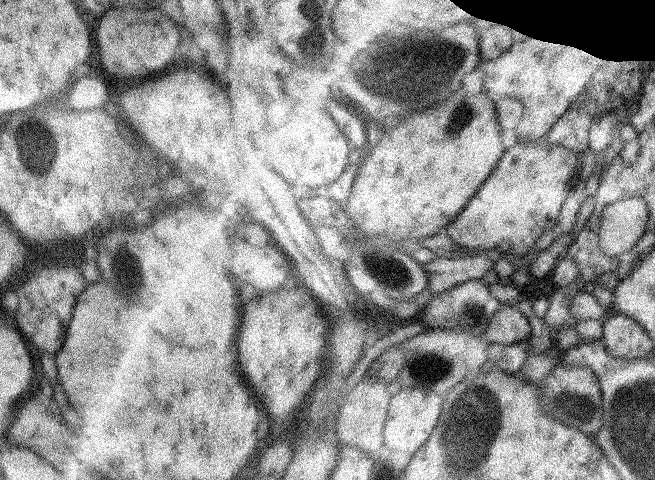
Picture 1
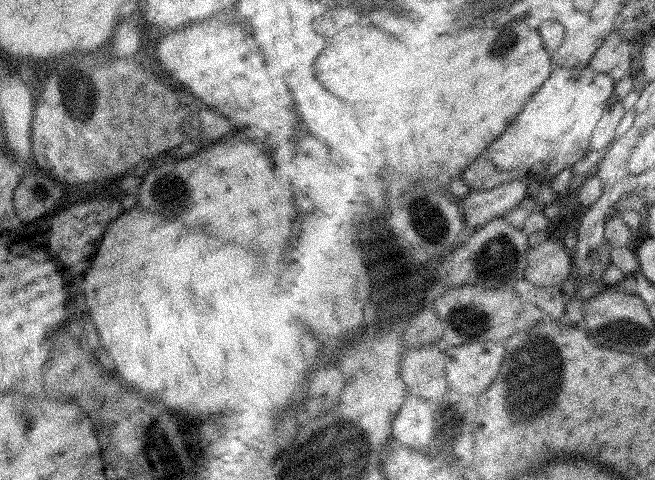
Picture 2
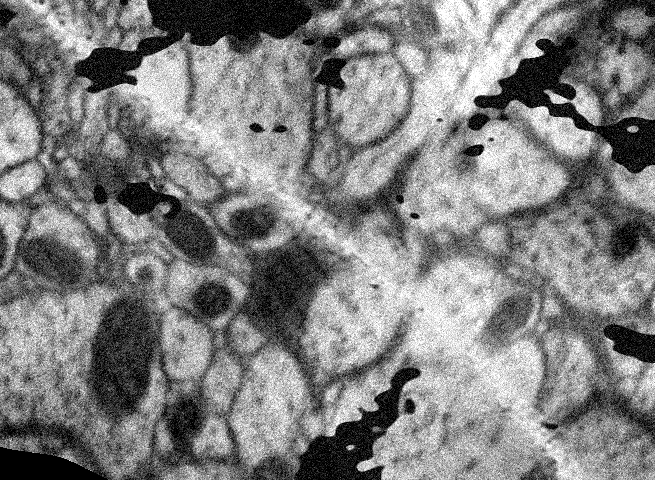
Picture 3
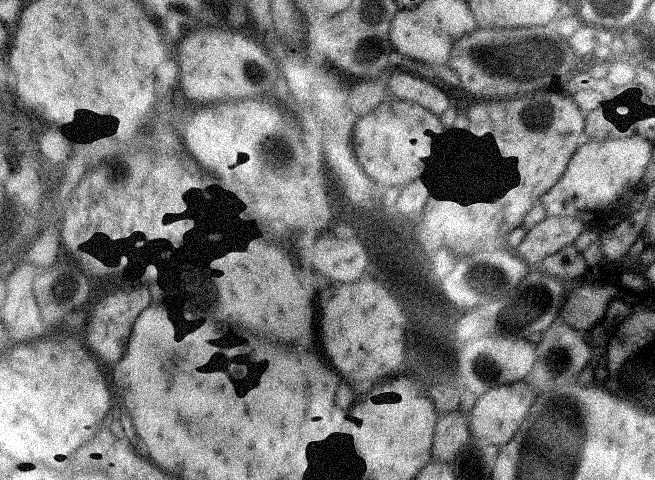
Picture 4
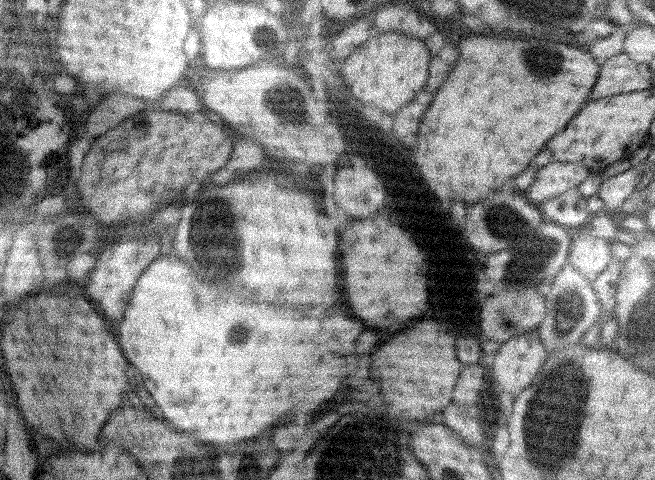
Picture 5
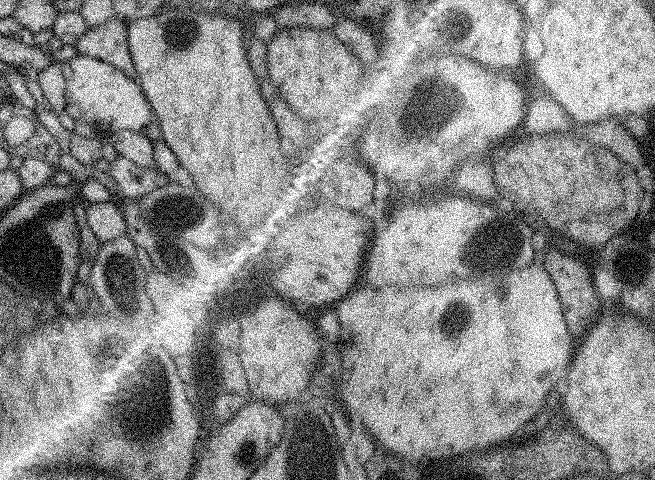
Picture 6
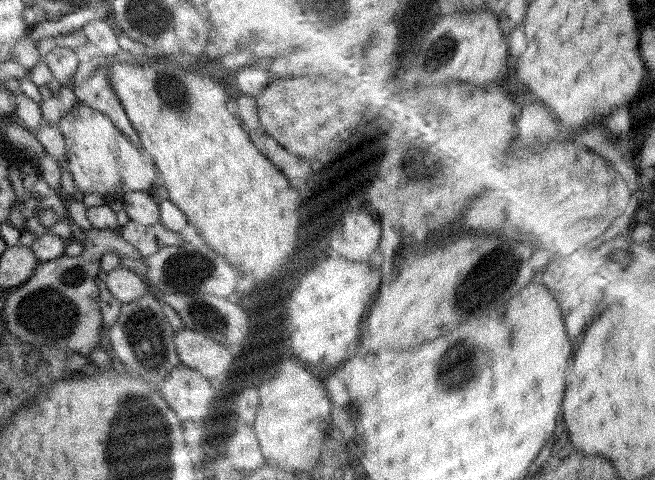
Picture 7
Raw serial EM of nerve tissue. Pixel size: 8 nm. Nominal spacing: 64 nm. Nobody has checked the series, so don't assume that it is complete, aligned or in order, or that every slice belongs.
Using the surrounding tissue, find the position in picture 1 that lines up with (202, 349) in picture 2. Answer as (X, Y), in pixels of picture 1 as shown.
(149, 444)

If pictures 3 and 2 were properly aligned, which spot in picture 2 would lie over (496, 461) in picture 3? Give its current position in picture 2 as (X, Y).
(122, 318)

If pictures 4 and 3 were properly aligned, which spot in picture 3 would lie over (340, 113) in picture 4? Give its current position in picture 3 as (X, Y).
(432, 94)

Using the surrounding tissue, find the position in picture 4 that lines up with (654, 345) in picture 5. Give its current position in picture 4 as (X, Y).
(643, 395)

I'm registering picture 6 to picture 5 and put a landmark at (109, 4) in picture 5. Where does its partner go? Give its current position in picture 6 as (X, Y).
(620, 31)

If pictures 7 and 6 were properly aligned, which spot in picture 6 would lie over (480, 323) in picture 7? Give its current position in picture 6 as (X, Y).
(486, 289)

